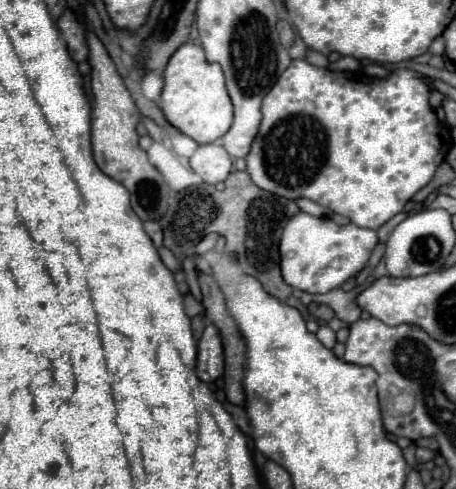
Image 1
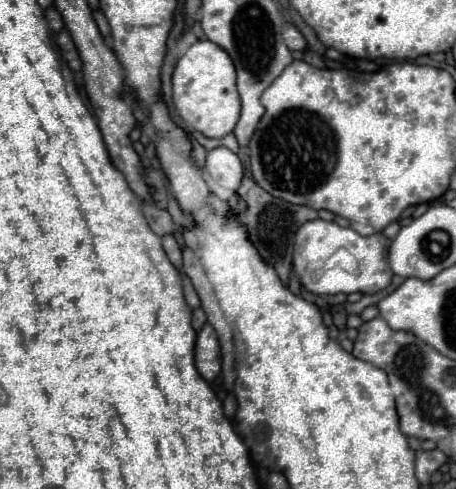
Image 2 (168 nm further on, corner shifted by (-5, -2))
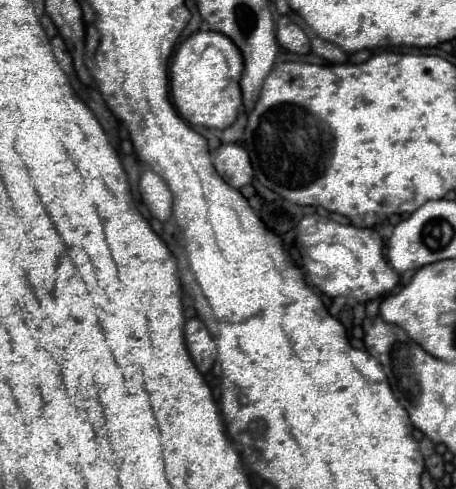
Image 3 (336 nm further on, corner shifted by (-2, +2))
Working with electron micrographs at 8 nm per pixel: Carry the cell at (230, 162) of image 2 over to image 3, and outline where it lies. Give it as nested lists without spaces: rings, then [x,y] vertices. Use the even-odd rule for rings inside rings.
[[[236,143],[220,145],[212,155],[212,165],[218,175],[236,189],[252,182],[254,171],[248,153]]]

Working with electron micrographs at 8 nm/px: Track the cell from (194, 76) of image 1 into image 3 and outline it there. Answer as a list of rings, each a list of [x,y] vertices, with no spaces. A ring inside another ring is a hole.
[[[198,31],[190,35],[176,51],[170,67],[170,89],[172,101],[180,111],[182,119],[192,125],[226,129],[236,121],[244,109],[240,75],[242,75],[242,57],[236,45],[224,33],[216,31]]]

